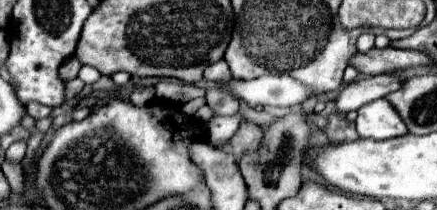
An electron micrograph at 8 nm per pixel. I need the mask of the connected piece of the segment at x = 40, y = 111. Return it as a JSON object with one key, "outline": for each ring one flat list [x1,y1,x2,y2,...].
{"outline":[[32,101,32,103,26,105,26,111,28,111,34,119,42,119,42,117,48,117,48,115,52,113,52,107,44,107,44,105]]}

